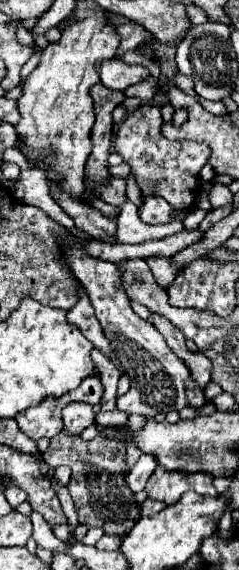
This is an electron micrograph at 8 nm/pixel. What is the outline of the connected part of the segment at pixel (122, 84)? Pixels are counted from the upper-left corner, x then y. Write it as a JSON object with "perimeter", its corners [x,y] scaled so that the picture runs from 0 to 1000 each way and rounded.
{"perimeter":[[[448,105],[414,119],[431,151],[473,154],[473,158],[531,158],[556,147],[582,147],[623,137],[623,123],[598,116],[548,116],[506,105]]]}

